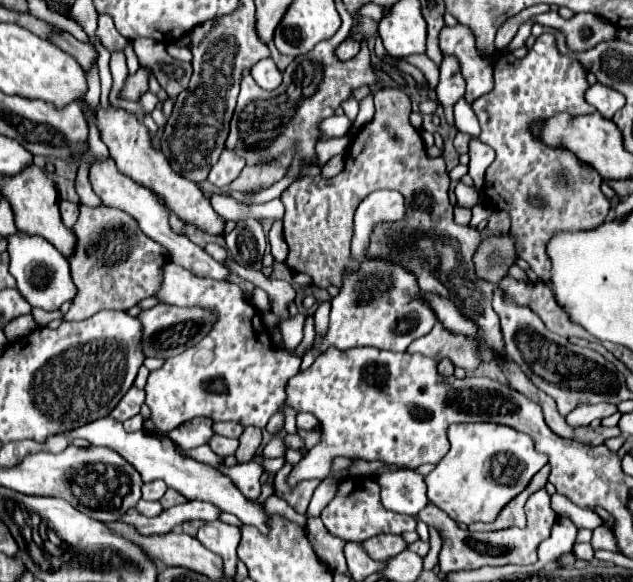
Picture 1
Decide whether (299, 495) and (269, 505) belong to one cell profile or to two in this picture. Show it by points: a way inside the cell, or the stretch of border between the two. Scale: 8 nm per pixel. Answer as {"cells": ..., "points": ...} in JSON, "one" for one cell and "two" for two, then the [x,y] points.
{"cells":"two","points":[[275,494],[278,498],[288,502],[291,509],[296,510],[300,516],[305,516]]}

